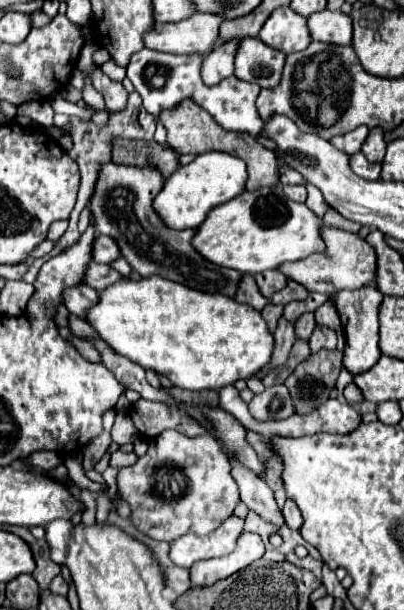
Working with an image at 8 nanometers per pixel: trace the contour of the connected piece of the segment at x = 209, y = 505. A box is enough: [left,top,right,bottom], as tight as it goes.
[117,429,239,541]

